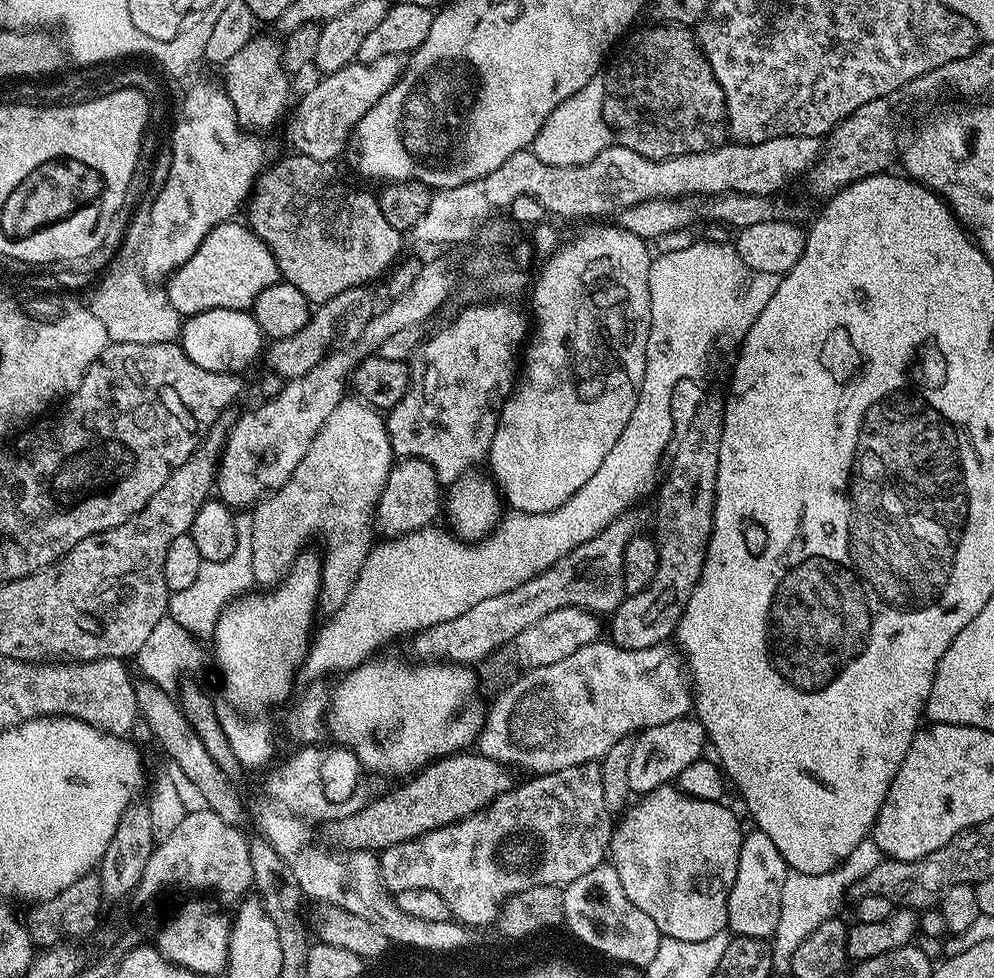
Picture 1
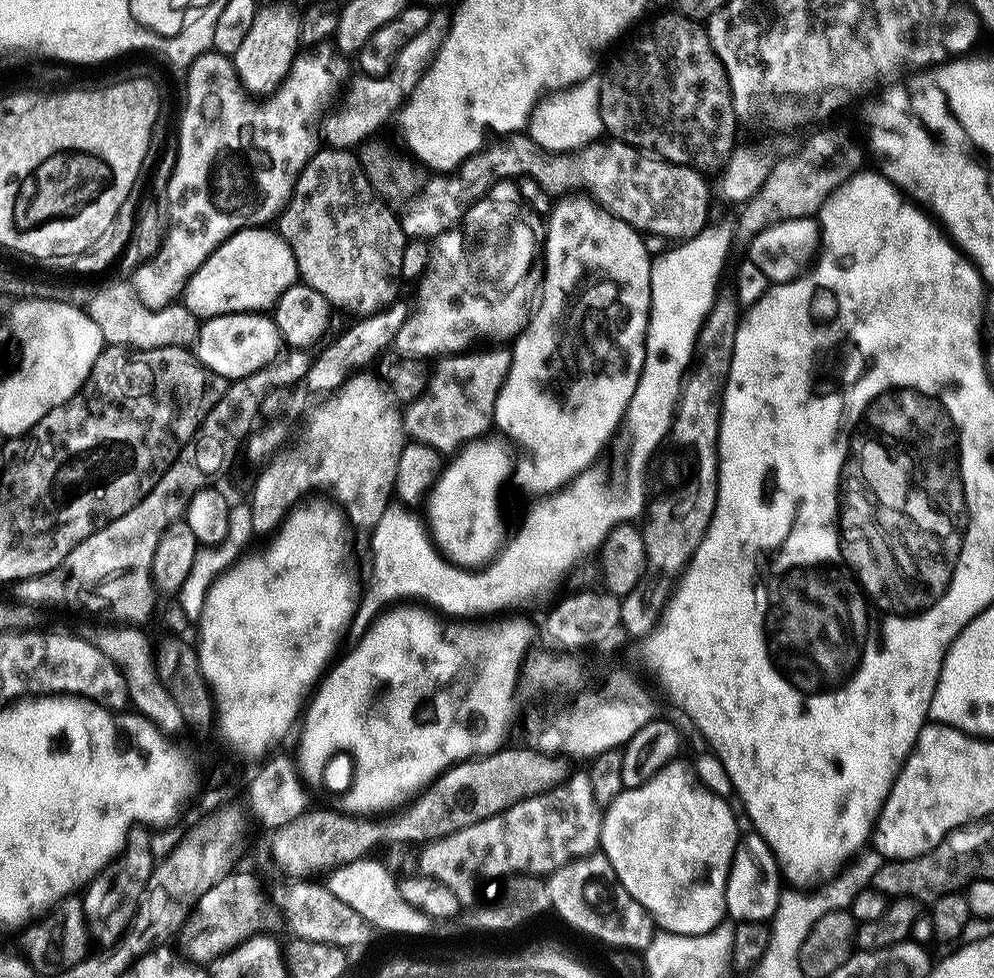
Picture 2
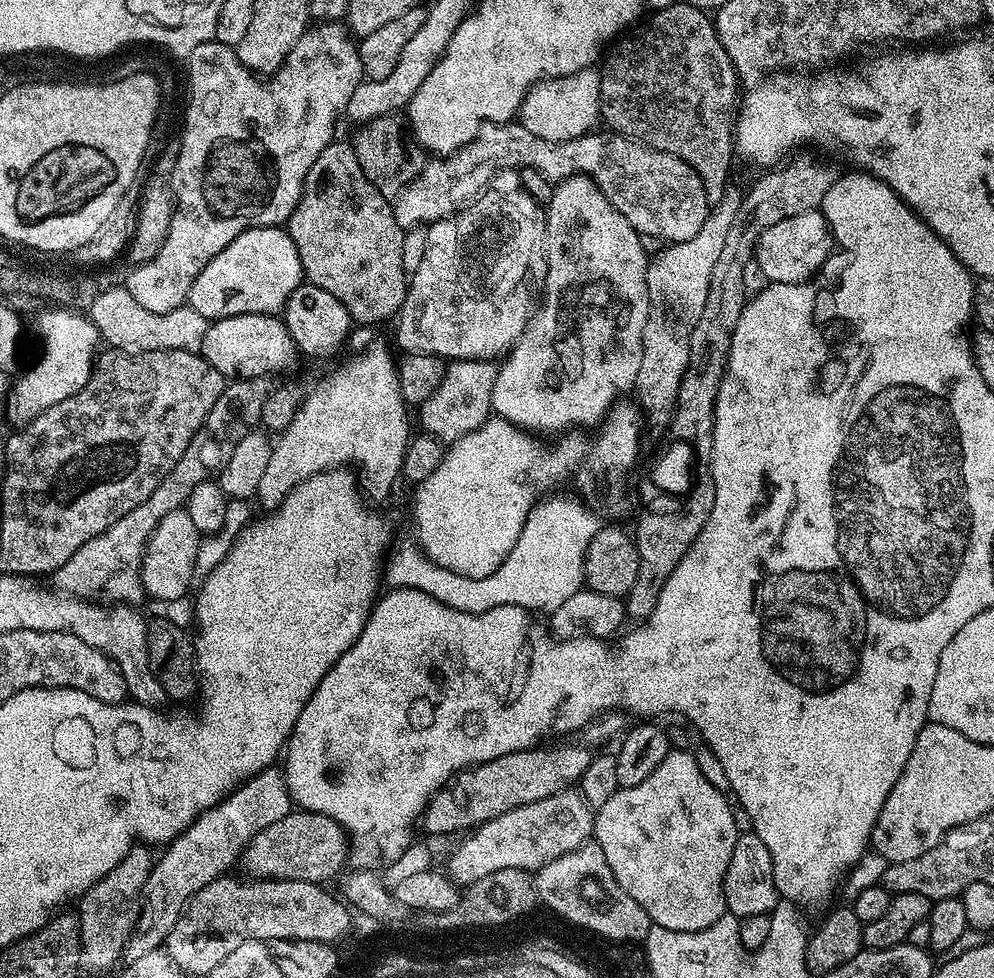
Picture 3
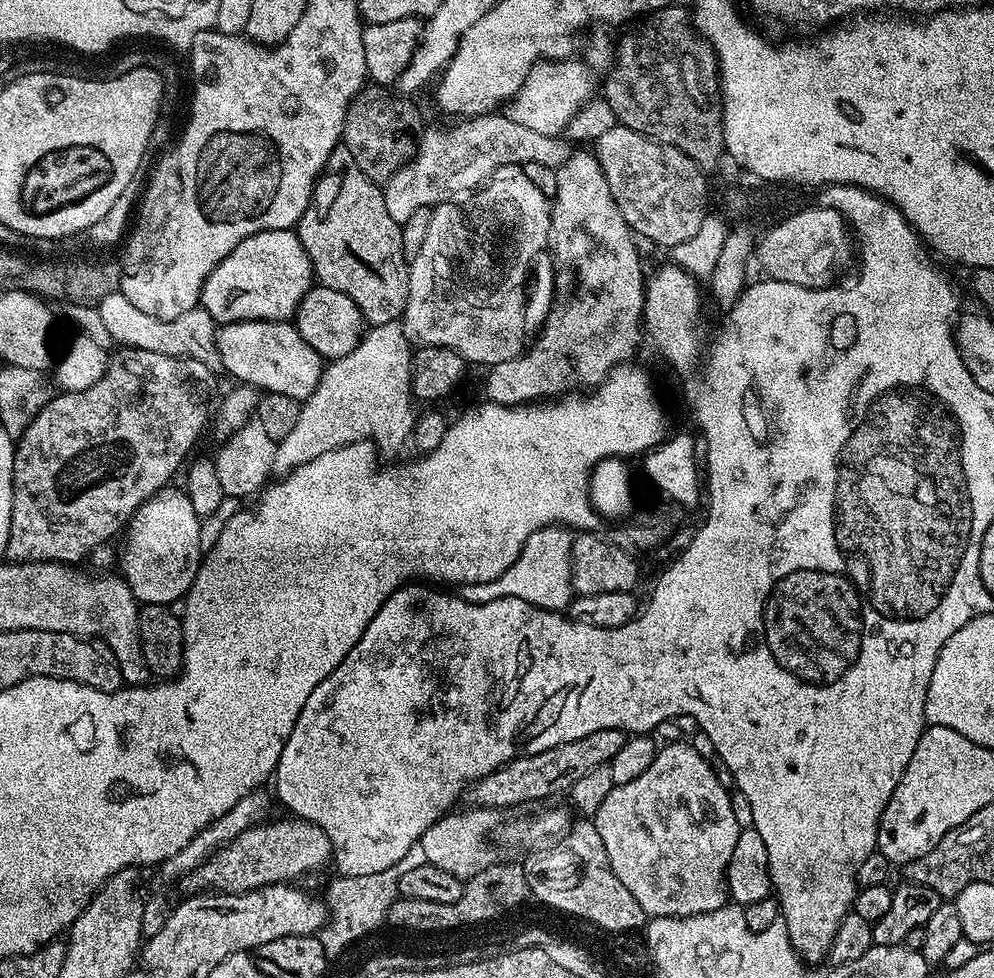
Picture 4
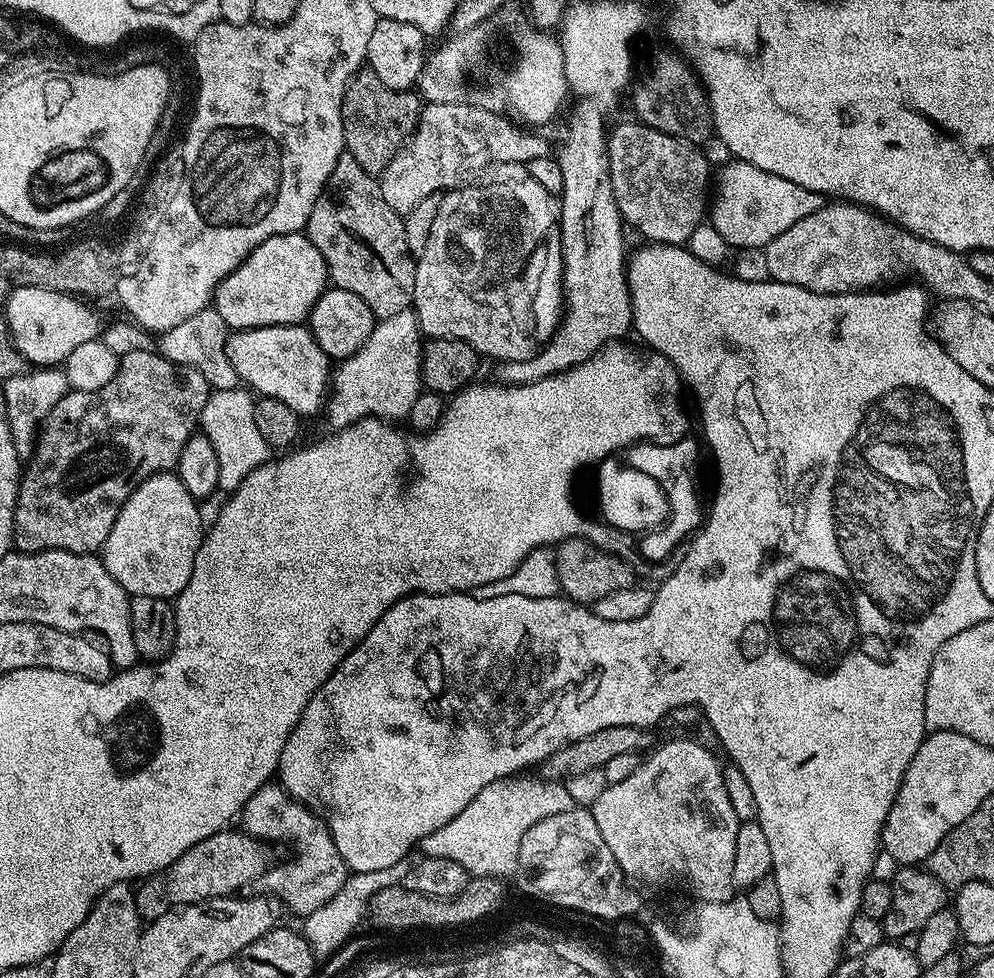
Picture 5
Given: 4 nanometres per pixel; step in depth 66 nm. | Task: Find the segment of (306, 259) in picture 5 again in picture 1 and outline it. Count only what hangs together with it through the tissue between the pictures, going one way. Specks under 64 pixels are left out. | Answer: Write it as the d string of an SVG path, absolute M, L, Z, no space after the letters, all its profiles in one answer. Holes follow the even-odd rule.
M236 223L220 224L214 230L210 230L210 234L206 234L202 246L198 246L198 250L194 250L191 258L178 271L168 277L166 281L168 301L170 306L174 306L174 310L180 312L181 317L187 318L199 312L218 310L219 308L251 309L258 294L281 279L280 268L276 265L271 248L267 248L252 233L247 223Z

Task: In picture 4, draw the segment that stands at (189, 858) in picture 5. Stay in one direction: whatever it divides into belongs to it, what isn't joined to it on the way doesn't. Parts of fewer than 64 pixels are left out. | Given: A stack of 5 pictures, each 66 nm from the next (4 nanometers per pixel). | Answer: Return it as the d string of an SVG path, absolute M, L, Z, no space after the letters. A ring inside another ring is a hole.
M299 818L276 820L273 824L260 822L227 844L221 845L208 859L183 877L185 893L200 894L205 890L213 893L249 892L267 884L299 881L299 876L329 867L332 860L330 838L314 822Z

